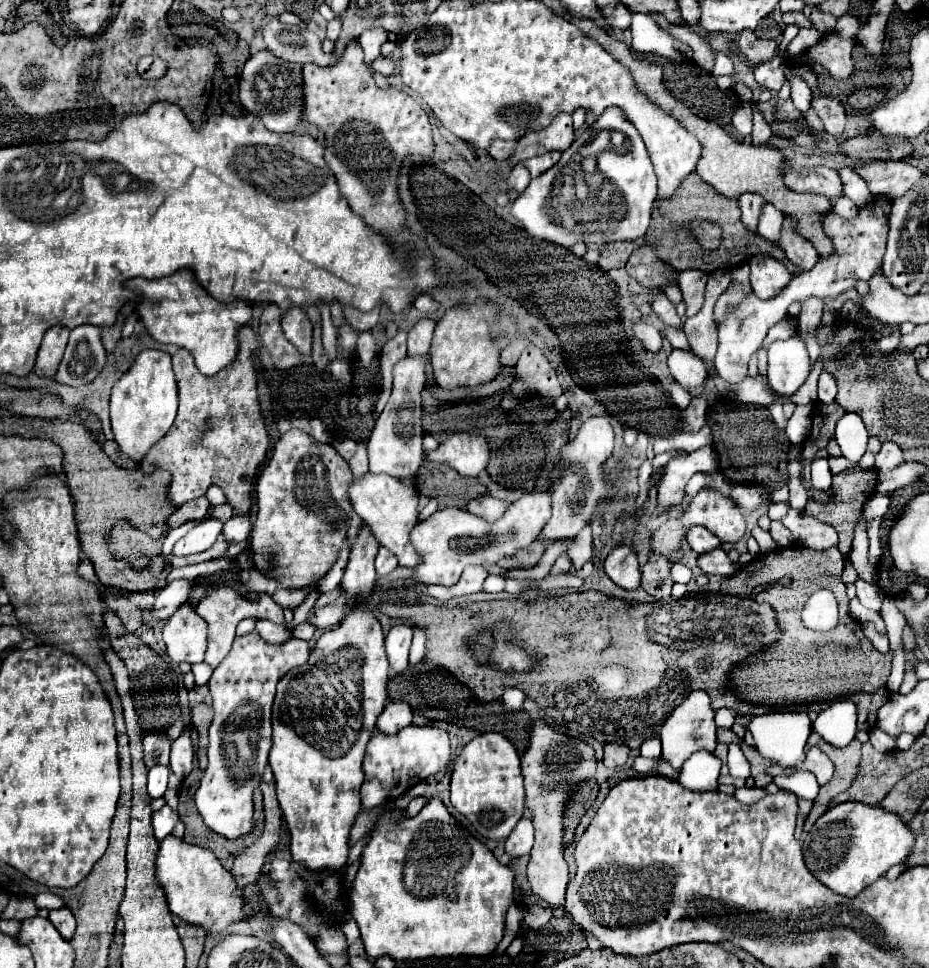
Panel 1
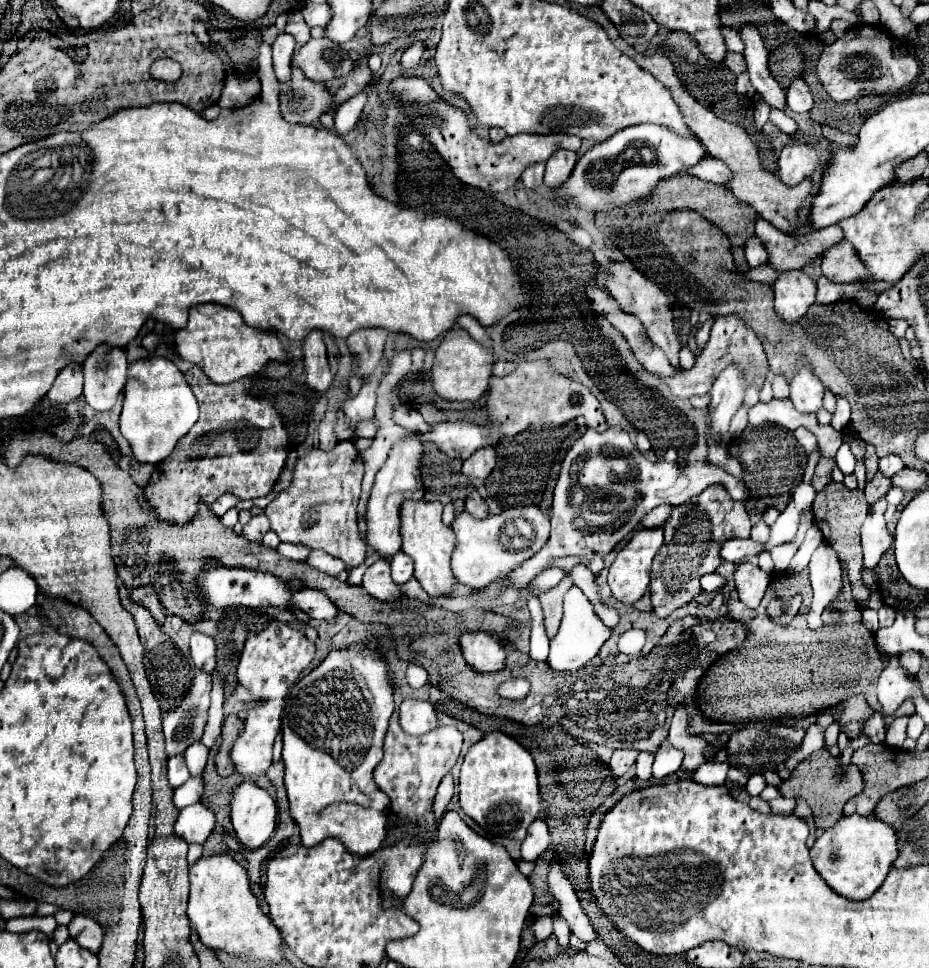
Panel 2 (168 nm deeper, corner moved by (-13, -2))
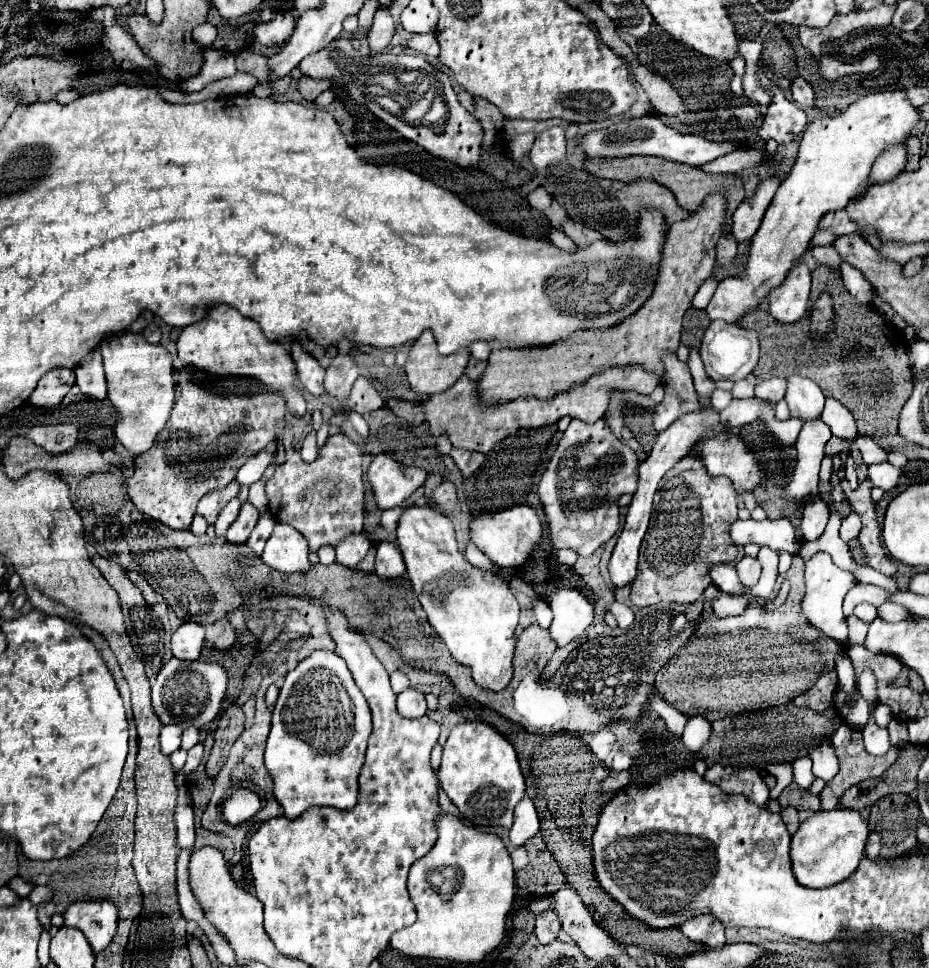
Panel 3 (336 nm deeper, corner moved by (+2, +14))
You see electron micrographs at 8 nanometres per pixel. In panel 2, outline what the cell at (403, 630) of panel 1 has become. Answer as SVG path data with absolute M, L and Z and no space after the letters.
M408 664L406 680L408 680L408 686L410 686L410 688L422 688L422 686L428 682L428 674L426 674L426 670L424 670L422 666Z

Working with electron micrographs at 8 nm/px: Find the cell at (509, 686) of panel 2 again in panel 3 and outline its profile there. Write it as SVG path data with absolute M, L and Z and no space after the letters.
M419 506L405 508L397 522L397 544L407 564L407 578L411 580L413 590L423 610L427 612L427 620L437 630L437 634L445 640L453 658L473 670L473 680L479 686L495 692L507 688L513 678L513 664L511 664L513 650L515 650L513 632L519 620L519 604L509 592L509 586L489 578L483 572L477 572L475 566L471 566L463 558L463 554L457 548L451 518L437 512L435 508L419 508Z

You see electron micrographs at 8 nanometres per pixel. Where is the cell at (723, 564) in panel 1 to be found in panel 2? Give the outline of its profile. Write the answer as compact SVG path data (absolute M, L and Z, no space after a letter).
M744 562L738 566L734 582L736 582L736 590L740 594L740 600L748 606L748 608L758 608L766 588L770 586L772 576L764 570L760 570L758 566Z

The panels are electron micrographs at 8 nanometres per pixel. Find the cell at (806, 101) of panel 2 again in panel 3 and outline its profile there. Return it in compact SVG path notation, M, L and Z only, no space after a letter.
M793 78L791 80L791 96L793 96L793 102L797 102L801 108L811 108L815 92L803 78Z

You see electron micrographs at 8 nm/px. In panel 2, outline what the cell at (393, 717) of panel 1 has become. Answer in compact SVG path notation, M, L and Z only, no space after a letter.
M406 698L400 704L400 726L408 734L426 734L438 726L436 710L430 702Z

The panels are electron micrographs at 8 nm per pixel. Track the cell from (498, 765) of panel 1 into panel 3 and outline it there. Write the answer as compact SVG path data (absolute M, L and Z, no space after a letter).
M463 722L451 730L443 748L439 782L459 812L475 826L511 828L513 808L525 794L515 748L485 722Z

